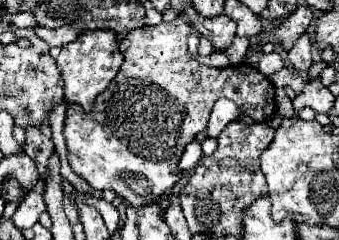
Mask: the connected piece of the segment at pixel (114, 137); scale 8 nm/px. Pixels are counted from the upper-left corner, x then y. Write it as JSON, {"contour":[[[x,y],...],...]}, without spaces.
{"contour":[[[177,17],[171,23],[163,21],[155,27],[145,25],[131,31],[119,43],[123,65],[109,87],[99,95],[99,99],[95,99],[93,111],[87,113],[83,121],[75,121],[75,105],[67,107],[63,135],[67,141],[69,165],[73,173],[89,183],[89,187],[97,191],[111,189],[133,207],[155,203],[159,195],[171,191],[171,187],[181,179],[177,161],[183,155],[185,145],[191,143],[197,133],[207,129],[207,121],[217,99],[233,97],[241,113],[251,117],[255,123],[265,123],[275,115],[277,107],[273,83],[269,83],[269,79],[249,63],[215,69],[191,59],[191,55],[187,53],[187,37],[192,31],[191,25],[183,17]]]}

